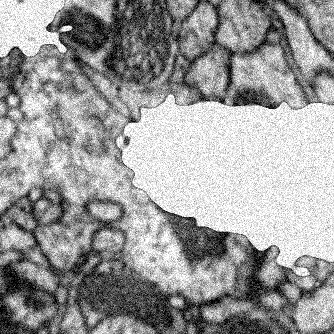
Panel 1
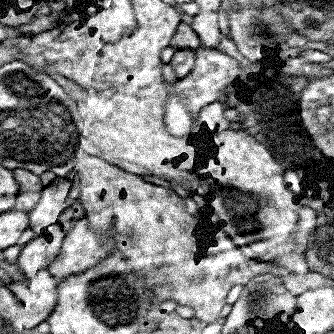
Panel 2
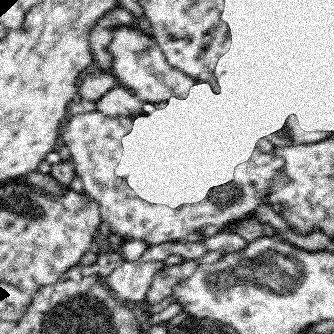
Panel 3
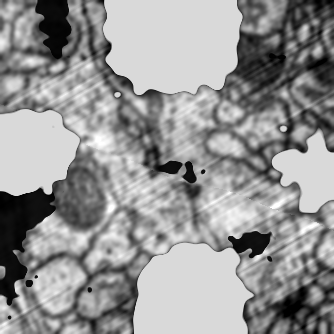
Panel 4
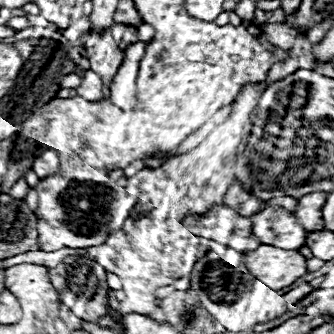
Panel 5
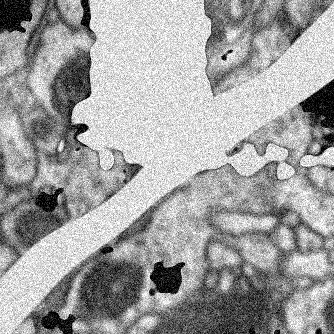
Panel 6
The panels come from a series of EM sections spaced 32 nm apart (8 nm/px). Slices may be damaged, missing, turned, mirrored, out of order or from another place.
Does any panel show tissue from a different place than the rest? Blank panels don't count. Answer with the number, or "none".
3

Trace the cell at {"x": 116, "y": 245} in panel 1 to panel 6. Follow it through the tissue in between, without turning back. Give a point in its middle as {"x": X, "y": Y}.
{"x": 221, "y": 256}

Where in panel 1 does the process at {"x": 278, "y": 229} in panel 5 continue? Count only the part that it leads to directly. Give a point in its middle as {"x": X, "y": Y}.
{"x": 197, "y": 34}

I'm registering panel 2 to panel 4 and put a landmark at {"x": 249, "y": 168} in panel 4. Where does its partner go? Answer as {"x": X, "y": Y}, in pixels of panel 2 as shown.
{"x": 160, "y": 86}

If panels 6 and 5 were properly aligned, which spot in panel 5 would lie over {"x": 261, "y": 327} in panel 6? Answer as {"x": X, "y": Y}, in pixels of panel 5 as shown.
{"x": 40, "y": 42}

